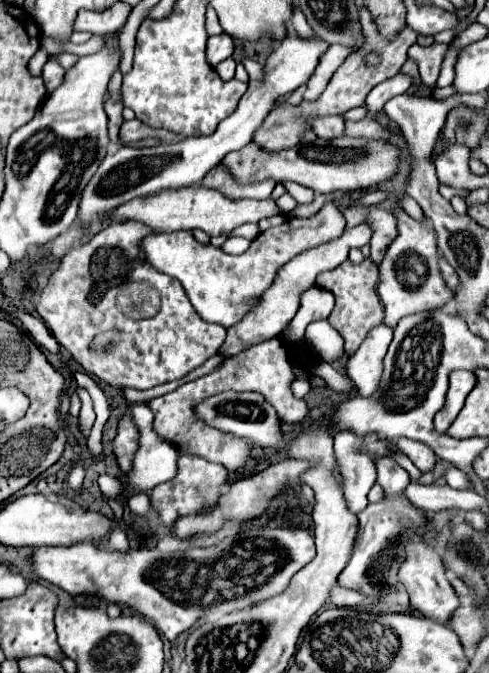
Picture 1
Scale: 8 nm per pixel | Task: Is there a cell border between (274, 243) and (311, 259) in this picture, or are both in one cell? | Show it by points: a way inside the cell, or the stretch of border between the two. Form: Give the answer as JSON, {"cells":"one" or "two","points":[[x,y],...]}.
{"cells":"two","points":[[271,285],[275,281],[276,274],[279,273],[280,268],[291,262],[292,258],[314,248],[314,246],[331,242],[342,234]]}

